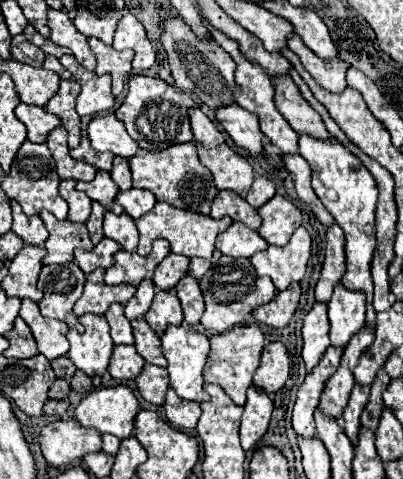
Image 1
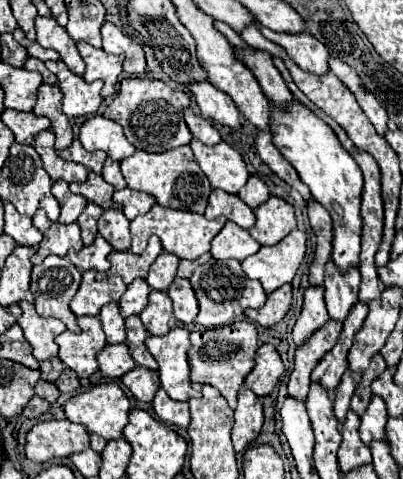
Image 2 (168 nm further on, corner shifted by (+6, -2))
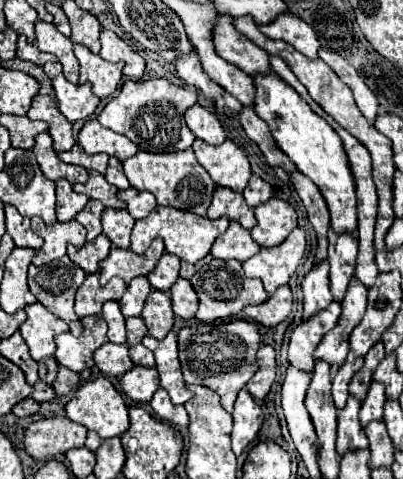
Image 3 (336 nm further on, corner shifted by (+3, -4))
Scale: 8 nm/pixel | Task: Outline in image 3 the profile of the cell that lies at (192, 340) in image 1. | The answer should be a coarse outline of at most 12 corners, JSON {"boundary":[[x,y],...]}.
{"boundary":[[175,332],[163,340],[145,336],[155,354],[161,386],[173,404],[193,392],[185,386],[177,360]]}

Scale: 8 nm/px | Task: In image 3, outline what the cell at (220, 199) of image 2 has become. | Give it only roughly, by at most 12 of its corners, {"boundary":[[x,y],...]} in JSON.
{"boundary":[[217,188],[207,218],[227,216],[251,230],[253,208],[239,192]]}

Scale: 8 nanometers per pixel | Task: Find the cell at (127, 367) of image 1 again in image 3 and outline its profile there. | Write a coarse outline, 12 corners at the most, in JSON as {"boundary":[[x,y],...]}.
{"boundary":[[105,342],[95,364],[107,376],[123,376],[133,362],[127,346]]}

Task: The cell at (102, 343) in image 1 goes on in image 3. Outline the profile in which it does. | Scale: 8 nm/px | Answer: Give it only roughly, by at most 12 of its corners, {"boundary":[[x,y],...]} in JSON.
{"boundary":[[101,316],[81,318],[83,332],[55,336],[55,358],[81,372],[107,342]]}

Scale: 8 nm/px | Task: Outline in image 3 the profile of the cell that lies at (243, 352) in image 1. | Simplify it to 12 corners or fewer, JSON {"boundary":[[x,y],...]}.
{"boundary":[[197,322],[177,332],[185,384],[233,412],[257,372],[257,326]]}

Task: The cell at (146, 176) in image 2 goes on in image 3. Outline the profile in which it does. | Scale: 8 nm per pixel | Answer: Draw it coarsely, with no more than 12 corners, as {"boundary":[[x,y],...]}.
{"boundary":[[193,150],[123,162],[157,204],[205,216],[215,182]]}

